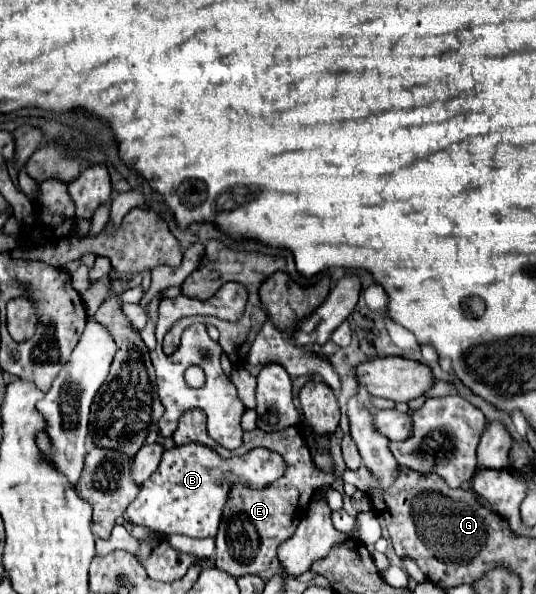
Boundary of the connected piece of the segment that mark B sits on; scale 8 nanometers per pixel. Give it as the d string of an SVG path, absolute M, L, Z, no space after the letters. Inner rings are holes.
M182 445L162 455L156 473L140 485L138 497L128 505L128 519L134 525L150 527L164 535L188 535L188 537L216 537L222 507L226 503L230 485L244 481L256 489L266 487L284 475L284 461L278 453L268 449L254 449L242 457L222 459L218 453L204 445Z

